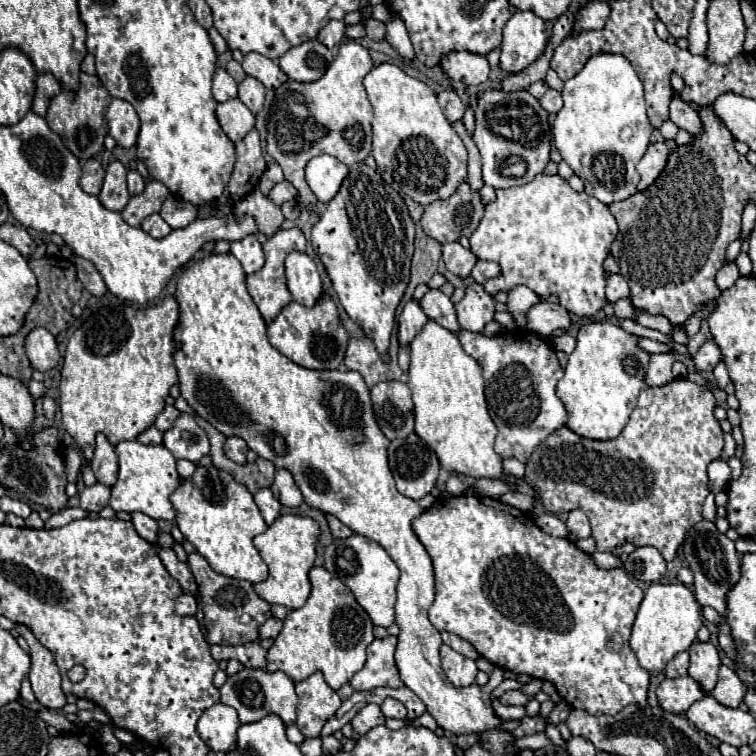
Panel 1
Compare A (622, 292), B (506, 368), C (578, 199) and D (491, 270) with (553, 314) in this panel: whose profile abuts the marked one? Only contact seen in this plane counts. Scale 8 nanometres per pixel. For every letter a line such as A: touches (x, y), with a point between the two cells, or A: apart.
A: apart
B: touches (536, 333)
C: touches (564, 307)
D: apart

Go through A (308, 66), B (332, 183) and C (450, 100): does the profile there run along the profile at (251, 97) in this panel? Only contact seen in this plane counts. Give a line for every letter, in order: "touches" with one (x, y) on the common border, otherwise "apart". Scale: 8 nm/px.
A: apart
B: apart
C: apart

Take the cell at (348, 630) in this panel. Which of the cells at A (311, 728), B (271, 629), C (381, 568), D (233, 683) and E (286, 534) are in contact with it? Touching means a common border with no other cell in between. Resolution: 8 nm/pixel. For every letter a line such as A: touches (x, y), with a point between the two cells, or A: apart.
A: touches (323, 678)
B: touches (280, 630)
C: touches (351, 592)
D: touches (282, 671)
E: touches (309, 591)

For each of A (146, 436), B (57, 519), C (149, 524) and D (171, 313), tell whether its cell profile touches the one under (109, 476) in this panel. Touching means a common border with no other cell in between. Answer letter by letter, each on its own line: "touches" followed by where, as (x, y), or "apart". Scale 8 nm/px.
A: apart
B: apart
C: apart
D: touches (94, 442)

